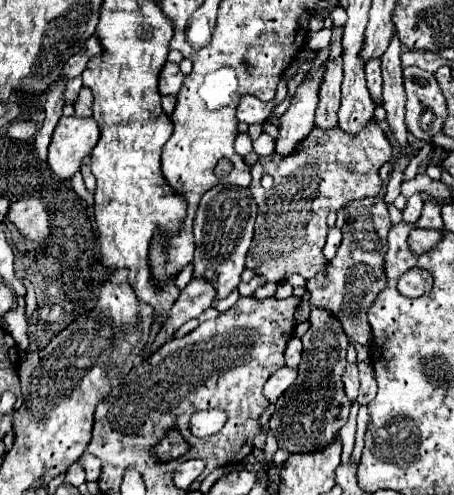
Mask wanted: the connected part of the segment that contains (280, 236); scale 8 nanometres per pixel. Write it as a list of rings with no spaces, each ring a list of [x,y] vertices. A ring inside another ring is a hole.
[[[371,118],[365,128],[359,134],[345,134],[341,128],[331,128],[331,132],[323,132],[321,128],[313,128],[305,142],[301,142],[301,152],[293,152],[293,156],[277,156],[273,152],[271,156],[261,156],[255,166],[251,168],[251,192],[253,198],[259,204],[259,216],[255,224],[255,236],[253,244],[247,252],[247,266],[255,270],[255,274],[261,274],[267,282],[283,282],[291,274],[301,274],[305,280],[313,278],[325,264],[323,246],[325,236],[329,232],[329,226],[325,224],[327,214],[331,210],[339,210],[351,200],[359,200],[365,196],[377,196],[379,194],[379,168],[393,158],[393,146],[387,140],[385,132],[379,128],[377,120]],[[269,174],[273,178],[271,188],[261,186],[261,178]]]

